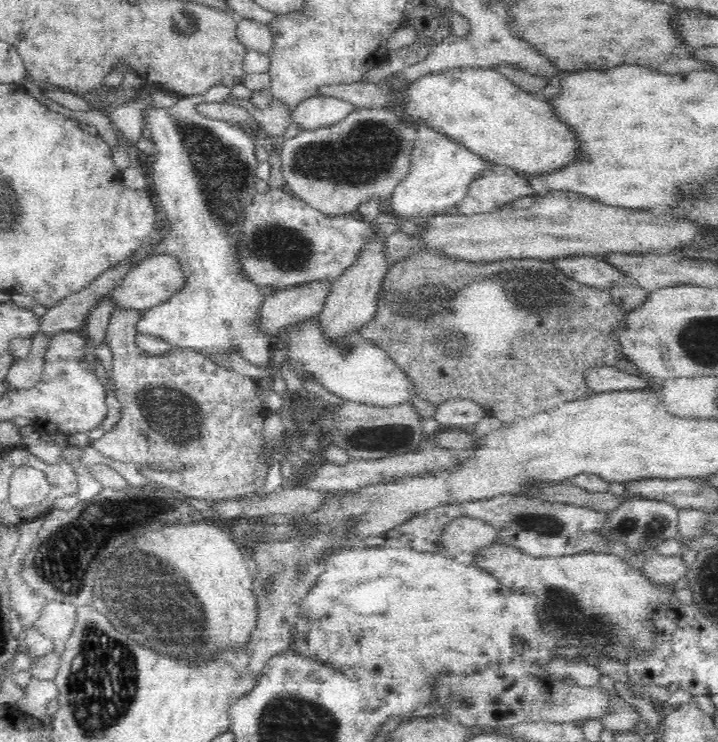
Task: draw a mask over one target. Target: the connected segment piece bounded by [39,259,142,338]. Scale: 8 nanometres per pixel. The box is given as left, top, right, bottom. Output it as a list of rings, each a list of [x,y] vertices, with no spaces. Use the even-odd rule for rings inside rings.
[[[122,260],[116,266],[105,270],[94,278],[86,288],[70,294],[60,304],[49,308],[42,317],[40,332],[44,332],[50,338],[64,331],[73,331],[75,328],[83,328],[85,319],[102,297],[106,297],[118,285],[119,282],[142,260],[131,262]]]

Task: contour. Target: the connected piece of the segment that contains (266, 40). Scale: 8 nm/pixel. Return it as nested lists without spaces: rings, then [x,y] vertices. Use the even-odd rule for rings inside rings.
[[[239,19],[238,41],[248,49],[260,54],[270,55],[274,50],[274,34],[268,25],[250,19]]]

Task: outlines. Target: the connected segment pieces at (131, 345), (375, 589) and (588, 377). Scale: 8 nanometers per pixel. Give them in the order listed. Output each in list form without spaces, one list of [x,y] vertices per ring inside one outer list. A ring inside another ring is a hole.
[[[115,306],[110,312],[104,341],[113,353],[111,375],[121,404],[121,418],[111,432],[99,439],[90,439],[88,446],[107,460],[135,463],[138,467],[158,465],[173,471],[176,466],[170,466],[170,462],[178,464],[182,474],[172,474],[172,480],[178,480],[180,493],[200,501],[215,503],[260,491],[269,472],[269,466],[261,462],[264,420],[269,412],[256,394],[256,380],[192,349],[175,346],[162,357],[147,355],[136,347],[134,341],[137,322],[143,314],[142,310],[121,306]]]
[[[337,547],[330,550],[330,554],[324,558],[324,572],[316,578],[306,598],[300,600],[298,614],[296,614],[295,628],[303,634],[306,652],[304,655],[315,654],[319,660],[327,662],[329,666],[344,668],[346,676],[362,682],[362,686],[380,686],[380,690],[392,690],[394,698],[387,698],[387,706],[382,708],[384,714],[389,714],[394,719],[400,720],[409,716],[411,712],[423,705],[433,705],[432,680],[444,674],[470,674],[476,670],[496,668],[500,662],[521,659],[530,660],[536,664],[548,665],[555,655],[559,654],[558,643],[550,633],[546,633],[540,625],[541,615],[537,610],[537,598],[529,598],[524,594],[513,594],[511,588],[502,585],[484,569],[474,566],[466,566],[447,554],[434,554],[418,552],[412,549],[399,549],[394,547]]]
[[[606,366],[586,368],[582,372],[587,389],[590,388],[594,394],[646,389],[648,382],[642,380],[640,375],[629,374],[620,371],[618,367]]]

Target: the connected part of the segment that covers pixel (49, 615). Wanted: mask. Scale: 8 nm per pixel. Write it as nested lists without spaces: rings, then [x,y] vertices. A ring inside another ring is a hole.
[[[50,602],[35,622],[35,626],[50,640],[66,642],[75,627],[75,616],[78,608],[66,602]]]

